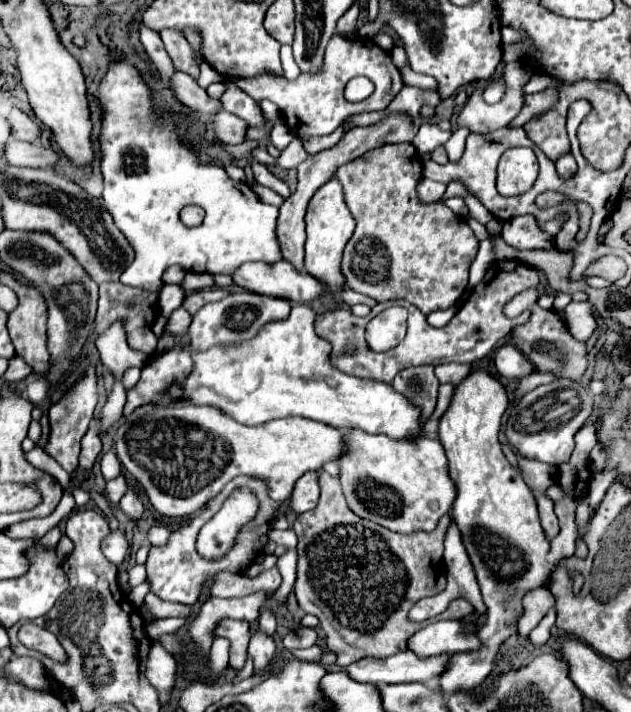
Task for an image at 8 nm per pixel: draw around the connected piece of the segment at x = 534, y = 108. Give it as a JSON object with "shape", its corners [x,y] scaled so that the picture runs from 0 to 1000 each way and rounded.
{"shape":[[[868,124],[868,126],[859,126],[859,129],[853,129],[853,132],[834,132],[834,135],[830,135],[830,149],[827,149],[824,160],[805,174],[805,180],[830,177],[837,169],[843,169],[846,163],[853,163],[853,160],[859,160],[862,154],[868,154],[872,149],[878,149],[881,140],[884,140],[881,124]]]}

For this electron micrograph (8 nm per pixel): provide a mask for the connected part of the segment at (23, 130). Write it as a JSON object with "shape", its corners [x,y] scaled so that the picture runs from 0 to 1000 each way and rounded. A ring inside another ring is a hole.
{"shape":[[[22,152],[13,163],[16,174],[19,174],[19,191],[25,197],[38,197],[38,199],[54,199],[63,194],[63,177],[57,171],[51,171],[35,154]]]}

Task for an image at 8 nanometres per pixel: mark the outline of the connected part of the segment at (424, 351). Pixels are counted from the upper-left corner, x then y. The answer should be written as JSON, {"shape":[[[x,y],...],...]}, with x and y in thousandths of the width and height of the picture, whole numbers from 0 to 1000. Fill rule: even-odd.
{"shape":[[[796,365],[796,368],[783,368],[767,393],[748,407],[748,413],[742,416],[739,427],[726,433],[726,438],[719,441],[719,447],[700,458],[700,461],[685,461],[675,452],[675,444],[653,430],[650,424],[640,421],[615,421],[605,427],[596,427],[583,444],[567,447],[555,438],[555,433],[532,433],[532,435],[520,435],[513,441],[507,441],[498,452],[501,469],[507,475],[513,475],[517,480],[523,480],[526,486],[526,514],[532,514],[539,522],[555,525],[555,528],[567,528],[567,531],[593,531],[602,537],[621,537],[621,531],[628,528],[628,522],[640,520],[640,517],[653,517],[653,514],[669,514],[669,511],[704,511],[704,508],[729,508],[729,511],[748,511],[764,506],[767,500],[773,500],[786,483],[792,478],[799,478],[815,458],[837,452],[840,438],[827,438],[818,447],[802,447],[799,444],[799,427],[808,424],[818,413],[837,407],[837,404],[849,404],[853,402],[853,382],[834,371],[824,368],[808,368],[808,365]],[[618,430],[640,430],[647,433],[647,466],[640,472],[640,478],[612,494],[593,494],[586,492],[586,486],[580,483],[577,466],[580,466],[580,455],[602,441],[605,435],[618,433]]]}

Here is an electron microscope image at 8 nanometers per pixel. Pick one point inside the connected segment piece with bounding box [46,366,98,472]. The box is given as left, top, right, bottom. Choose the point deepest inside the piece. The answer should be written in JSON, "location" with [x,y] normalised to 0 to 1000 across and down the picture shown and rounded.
{"location":[109,588]}

